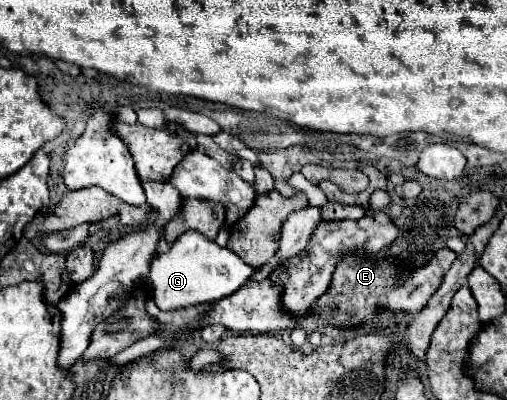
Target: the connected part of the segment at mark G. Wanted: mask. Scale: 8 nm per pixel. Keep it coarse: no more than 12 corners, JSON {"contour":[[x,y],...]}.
{"contour":[[184,231],[150,265],[162,311],[232,295],[258,271]]}

